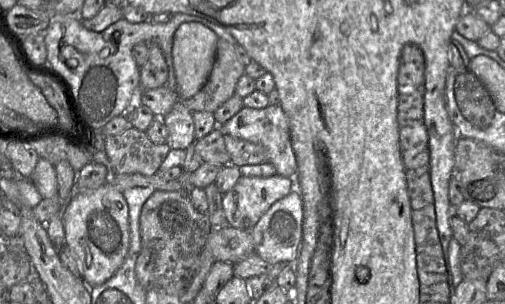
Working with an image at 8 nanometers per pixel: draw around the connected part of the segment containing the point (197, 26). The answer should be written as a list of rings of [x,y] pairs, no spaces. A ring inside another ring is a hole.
[[[199,22],[182,23],[174,33],[172,61],[175,72],[176,92],[180,100],[197,94],[207,82],[216,57],[217,34]]]

